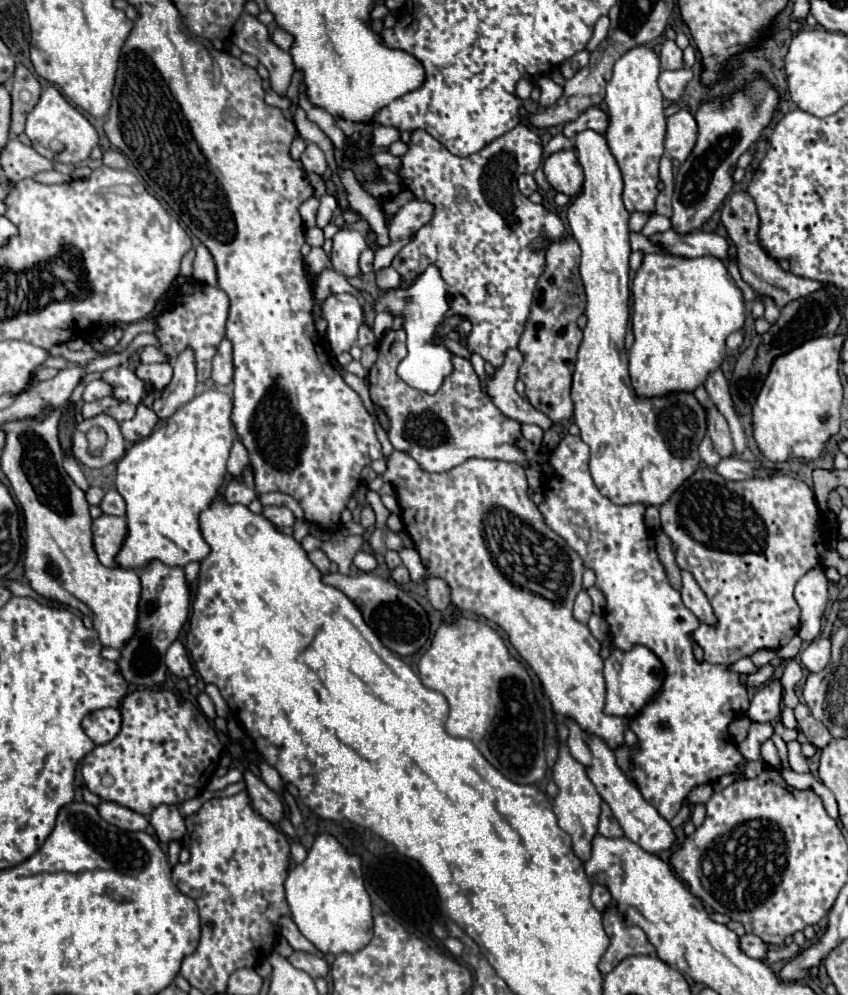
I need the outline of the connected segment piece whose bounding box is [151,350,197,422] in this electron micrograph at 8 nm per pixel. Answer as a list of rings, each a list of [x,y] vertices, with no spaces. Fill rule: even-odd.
[[[191,350],[181,352],[171,366],[173,366],[173,380],[151,406],[151,410],[157,414],[161,422],[167,420],[179,406],[187,404],[195,396],[195,386],[197,386],[195,362]]]

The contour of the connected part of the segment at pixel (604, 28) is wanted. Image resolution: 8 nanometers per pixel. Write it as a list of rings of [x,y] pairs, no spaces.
[[[602,16],[595,24],[593,36],[586,46],[586,50],[593,52],[597,46],[607,37],[610,26],[610,19],[608,16]]]

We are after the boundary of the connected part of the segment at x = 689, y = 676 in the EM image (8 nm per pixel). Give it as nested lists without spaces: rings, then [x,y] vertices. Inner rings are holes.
[[[567,434],[557,448],[549,452],[549,464],[553,466],[553,476],[547,482],[545,500],[539,504],[539,512],[545,520],[545,524],[557,532],[583,560],[583,566],[591,568],[597,576],[595,586],[605,594],[607,598],[607,624],[613,634],[613,644],[621,650],[629,650],[635,644],[643,644],[651,648],[661,662],[665,664],[667,678],[663,682],[663,688],[659,696],[649,702],[633,720],[631,730],[639,738],[639,748],[621,746],[615,750],[619,768],[635,782],[643,798],[657,808],[657,812],[671,820],[679,808],[685,796],[691,792],[691,788],[699,784],[711,784],[719,780],[725,774],[743,772],[747,766],[747,758],[741,756],[737,744],[731,740],[727,726],[733,718],[741,716],[749,708],[749,696],[747,688],[739,684],[739,674],[733,674],[727,670],[727,666],[709,664],[709,662],[697,662],[691,652],[691,640],[689,634],[697,630],[699,618],[683,606],[681,594],[671,588],[665,576],[665,568],[657,558],[655,552],[655,540],[647,532],[643,514],[643,504],[627,504],[619,506],[613,504],[609,498],[605,498],[597,486],[593,484],[593,478],[589,474],[589,448],[579,436]]]

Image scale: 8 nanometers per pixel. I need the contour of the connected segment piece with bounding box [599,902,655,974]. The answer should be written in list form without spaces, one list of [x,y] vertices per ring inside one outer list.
[[[611,902],[609,908],[603,912],[603,926],[607,936],[611,938],[611,944],[599,964],[599,970],[603,974],[611,972],[625,956],[655,954],[655,948],[649,944],[645,932],[637,926],[627,926],[623,922],[623,916],[619,914],[615,902]]]

